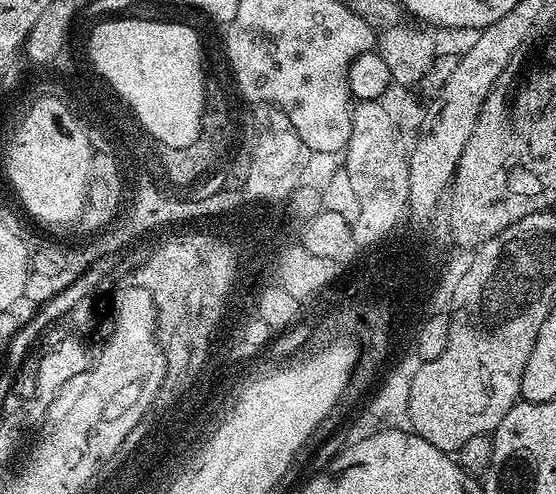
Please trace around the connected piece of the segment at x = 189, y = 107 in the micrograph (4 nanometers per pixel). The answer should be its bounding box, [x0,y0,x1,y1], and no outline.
[91,17,201,149]

